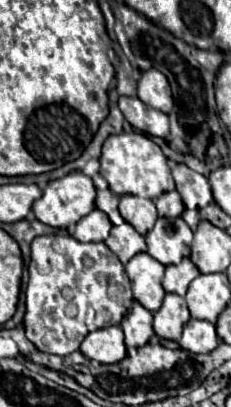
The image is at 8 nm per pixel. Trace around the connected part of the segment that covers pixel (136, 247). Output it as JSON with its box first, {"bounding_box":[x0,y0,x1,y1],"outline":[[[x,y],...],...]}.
{"bounding_box":[105,224,145,264],"outline":[[[121,224],[121,226],[113,226],[109,238],[105,240],[105,244],[117,254],[117,258],[127,264],[135,254],[145,252],[145,238],[131,226],[131,224]]]}

